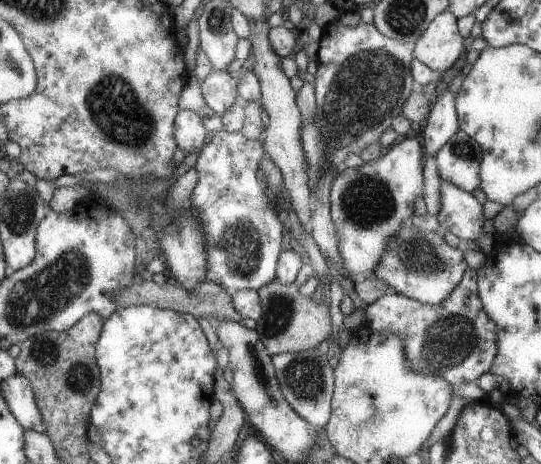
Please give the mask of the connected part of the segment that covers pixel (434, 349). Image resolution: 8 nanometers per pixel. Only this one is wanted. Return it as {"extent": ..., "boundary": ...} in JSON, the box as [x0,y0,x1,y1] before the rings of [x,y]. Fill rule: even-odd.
{"extent":[365,268,497,383],"boundary":[[[468,268],[462,275],[457,288],[445,300],[435,305],[424,304],[417,300],[393,293],[386,293],[365,308],[366,326],[370,331],[391,332],[404,337],[405,355],[416,371],[424,375],[436,375],[448,383],[474,382],[482,373],[490,372],[493,360],[497,356],[497,325],[489,319],[484,305],[477,295],[477,273]]]}

